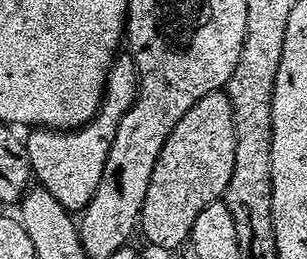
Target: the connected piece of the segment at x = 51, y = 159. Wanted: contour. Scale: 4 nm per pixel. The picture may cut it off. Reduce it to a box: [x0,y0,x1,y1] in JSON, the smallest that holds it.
[24,51,137,210]

